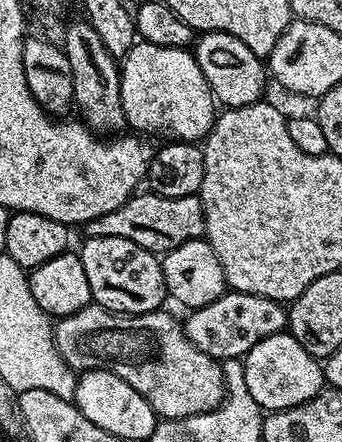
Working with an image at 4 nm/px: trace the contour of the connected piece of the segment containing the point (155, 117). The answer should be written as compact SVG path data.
M138 42L132 47L130 54L123 58L120 70L120 89L122 90L124 123L137 133L157 132L158 135L164 136L160 138L200 142L207 137L212 125L216 123L217 101L198 66L195 55L187 47L175 48L174 46L156 46L147 42Z

